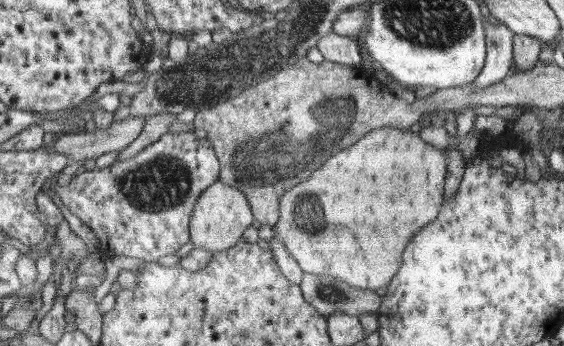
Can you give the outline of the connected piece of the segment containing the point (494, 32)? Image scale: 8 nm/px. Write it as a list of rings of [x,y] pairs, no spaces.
[[[496,22],[487,31],[488,55],[479,76],[475,78],[475,86],[486,88],[501,82],[510,72],[513,54],[513,30],[509,30],[503,22]]]

